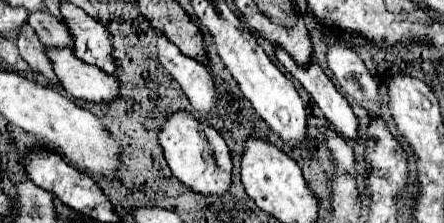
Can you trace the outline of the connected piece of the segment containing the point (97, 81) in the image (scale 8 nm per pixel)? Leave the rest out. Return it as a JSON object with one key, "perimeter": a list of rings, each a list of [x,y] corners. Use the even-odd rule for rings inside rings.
{"perimeter":[[[46,49],[60,85],[74,97],[96,105],[108,105],[118,99],[118,81],[106,77],[98,67],[80,61],[72,49]]]}

